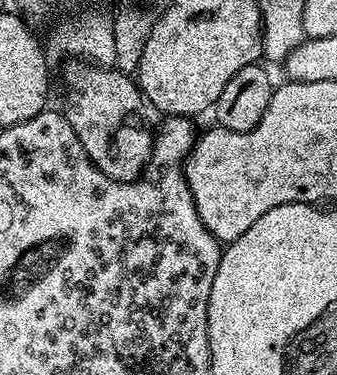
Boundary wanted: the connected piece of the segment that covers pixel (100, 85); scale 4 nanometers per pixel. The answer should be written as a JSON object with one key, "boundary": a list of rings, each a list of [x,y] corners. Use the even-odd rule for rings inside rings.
{"boundary":[[[72,61],[66,67],[66,120],[72,125],[80,145],[84,145],[84,153],[112,181],[121,183],[136,183],[143,178],[146,167],[150,164],[150,151],[154,147],[152,131],[142,124],[138,110],[144,107],[142,92],[138,90],[137,82],[126,75],[121,75],[114,67],[95,66],[89,61]]]}

